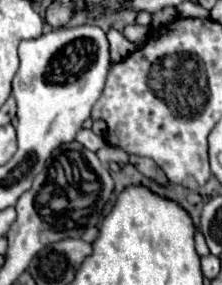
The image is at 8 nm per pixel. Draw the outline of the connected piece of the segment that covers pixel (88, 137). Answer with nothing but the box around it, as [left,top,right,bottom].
[75,129,105,151]

